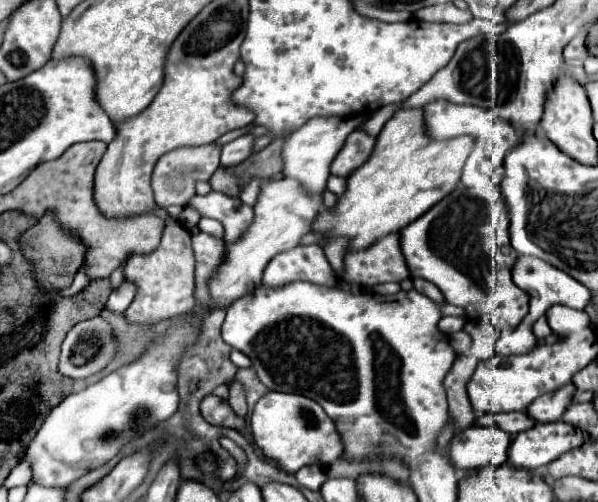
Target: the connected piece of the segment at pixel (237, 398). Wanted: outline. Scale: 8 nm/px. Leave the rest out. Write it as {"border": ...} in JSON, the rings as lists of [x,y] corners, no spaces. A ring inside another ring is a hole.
{"border":[[[236,379],[228,381],[228,389],[230,389],[230,397],[228,397],[230,407],[236,411],[236,415],[244,417],[248,409],[246,409],[246,391],[244,391],[242,383],[238,383]]]}

